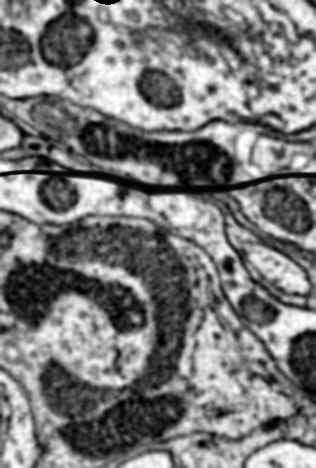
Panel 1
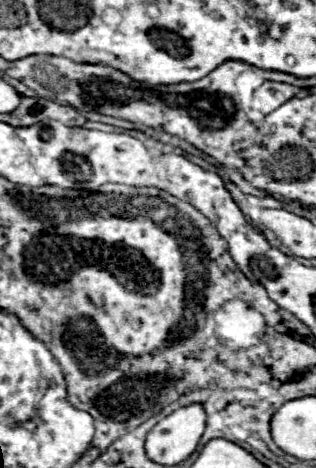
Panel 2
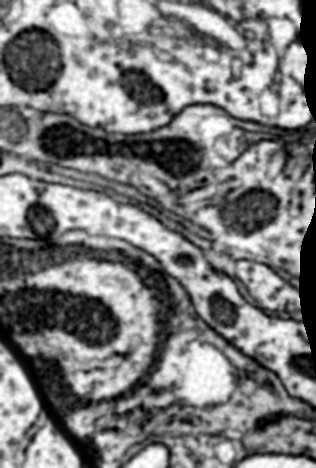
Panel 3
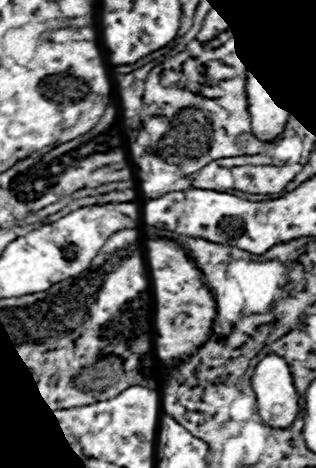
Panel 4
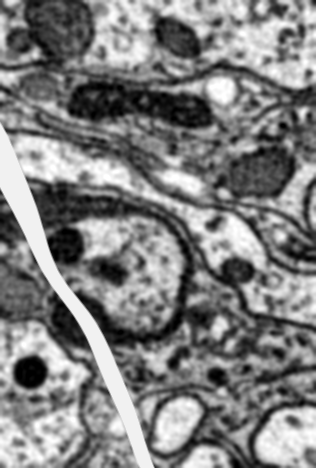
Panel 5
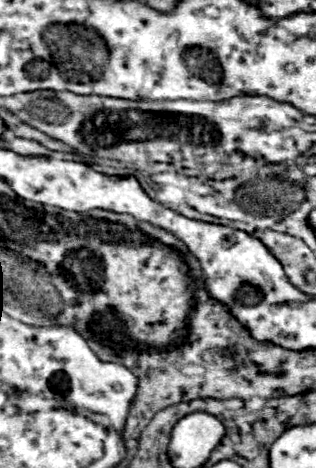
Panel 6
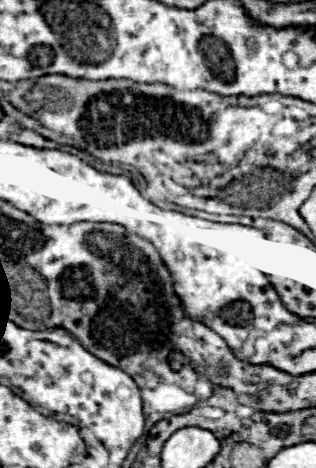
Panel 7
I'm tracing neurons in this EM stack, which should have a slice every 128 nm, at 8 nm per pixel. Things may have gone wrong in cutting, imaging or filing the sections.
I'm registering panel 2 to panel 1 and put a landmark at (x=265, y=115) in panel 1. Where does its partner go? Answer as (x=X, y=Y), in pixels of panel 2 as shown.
(x=268, y=59)

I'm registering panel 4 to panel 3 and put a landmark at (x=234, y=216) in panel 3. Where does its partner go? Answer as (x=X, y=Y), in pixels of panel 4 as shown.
(x=184, y=144)

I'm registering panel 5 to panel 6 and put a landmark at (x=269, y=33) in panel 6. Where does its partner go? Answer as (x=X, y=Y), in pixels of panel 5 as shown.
(x=251, y=5)

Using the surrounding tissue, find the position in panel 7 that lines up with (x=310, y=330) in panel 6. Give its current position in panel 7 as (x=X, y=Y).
(x=304, y=353)

